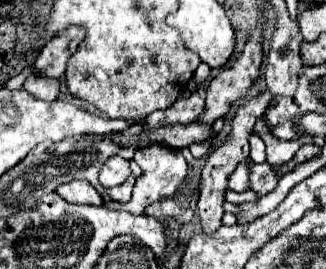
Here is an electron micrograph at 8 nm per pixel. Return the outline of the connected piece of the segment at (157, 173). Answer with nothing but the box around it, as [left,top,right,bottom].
[108,143,188,215]

